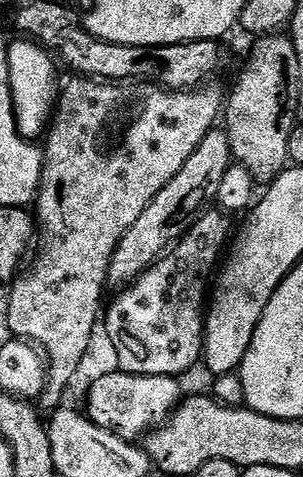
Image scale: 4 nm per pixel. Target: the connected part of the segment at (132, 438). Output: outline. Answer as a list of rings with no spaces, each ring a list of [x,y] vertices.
[[[115,372],[102,374],[89,387],[86,415],[98,427],[118,435],[123,441],[136,443],[175,413],[177,405],[182,401],[181,382],[177,378],[162,375],[147,377],[141,373]]]

